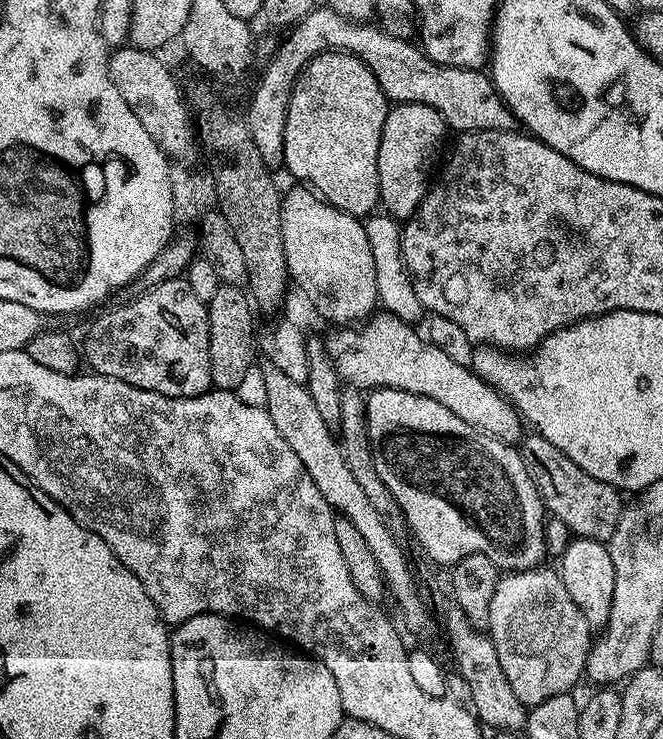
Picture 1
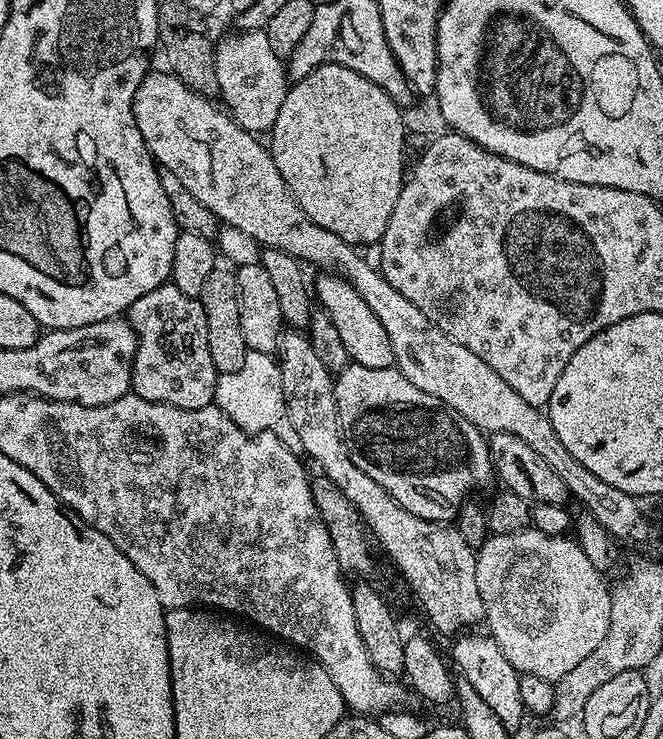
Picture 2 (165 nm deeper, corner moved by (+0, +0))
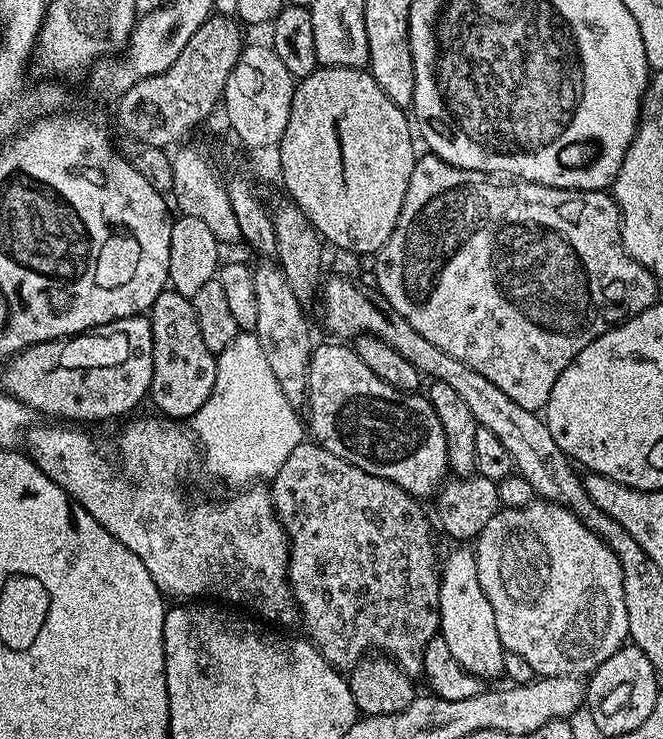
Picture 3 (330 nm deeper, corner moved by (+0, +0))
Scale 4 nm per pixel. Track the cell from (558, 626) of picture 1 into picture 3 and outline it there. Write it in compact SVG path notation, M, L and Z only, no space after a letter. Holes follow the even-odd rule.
M533 502L524 508L504 508L496 512L494 518L490 518L490 522L486 522L486 526L474 541L474 551L478 566L478 582L482 582L482 590L486 598L490 598L490 606L494 610L494 622L498 626L498 638L502 642L504 651L526 658L526 662L530 662L537 677L587 677L595 668L602 666L602 662L606 662L610 654L624 647L628 640L628 619L626 618L626 598L622 590L622 568L618 558L608 549L608 545L599 540L568 508L547 502Z

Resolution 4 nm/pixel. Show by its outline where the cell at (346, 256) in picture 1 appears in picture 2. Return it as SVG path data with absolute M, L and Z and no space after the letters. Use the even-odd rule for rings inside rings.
M320 274L314 280L314 296L319 307L330 314L330 322L334 322L342 343L346 346L346 354L353 364L370 366L371 368L390 368L395 365L394 350L390 350L390 338L386 338L386 330L382 322L370 306L362 300L358 290L343 276L337 274Z

